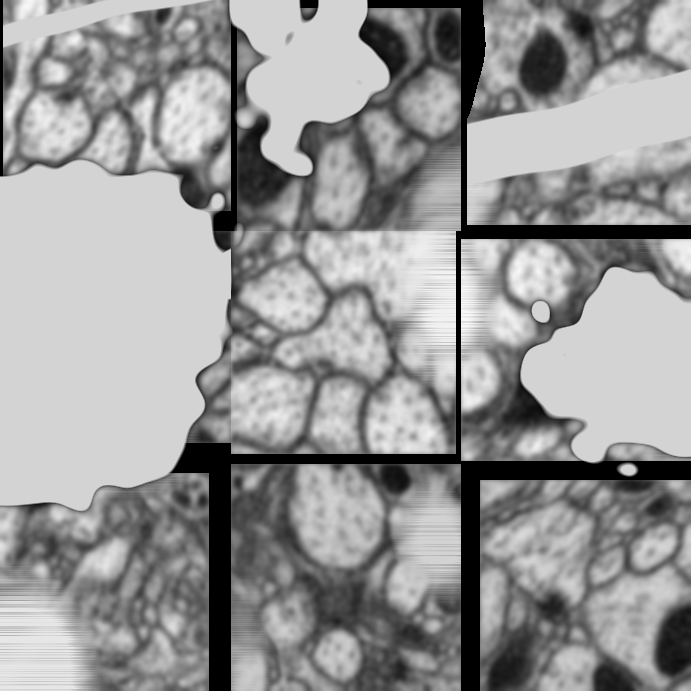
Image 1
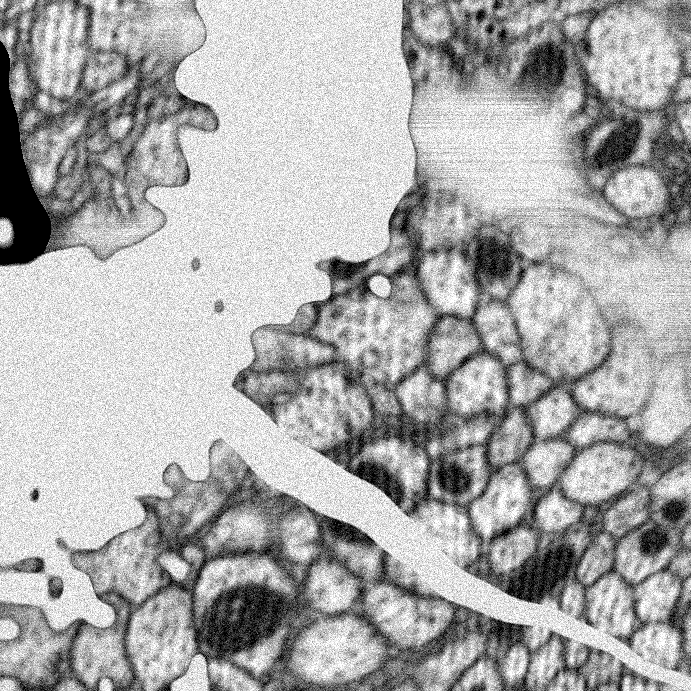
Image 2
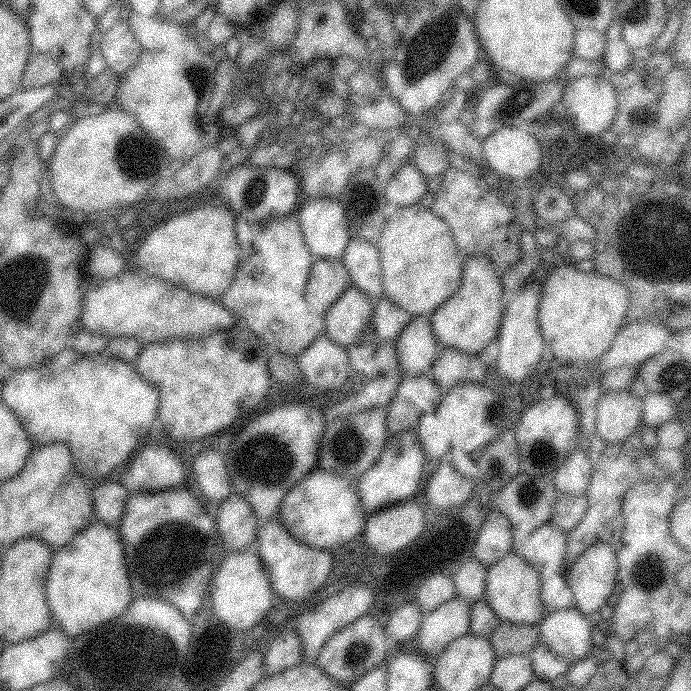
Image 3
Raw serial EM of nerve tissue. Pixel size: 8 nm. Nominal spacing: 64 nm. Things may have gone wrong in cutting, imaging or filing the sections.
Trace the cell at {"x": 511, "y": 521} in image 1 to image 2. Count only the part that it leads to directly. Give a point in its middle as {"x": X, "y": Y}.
{"x": 117, "y": 25}

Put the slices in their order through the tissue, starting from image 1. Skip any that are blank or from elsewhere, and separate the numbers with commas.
1, 3, 2

